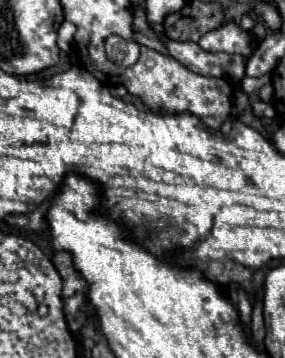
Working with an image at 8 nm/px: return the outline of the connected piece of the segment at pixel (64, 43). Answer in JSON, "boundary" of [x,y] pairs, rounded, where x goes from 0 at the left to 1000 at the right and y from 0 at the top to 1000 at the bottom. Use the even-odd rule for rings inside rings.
{"boundary":[[[221,59],[207,75],[207,103],[200,103],[200,126],[214,142],[249,142],[249,120],[256,120],[256,92],[263,75],[242,59]]]}

